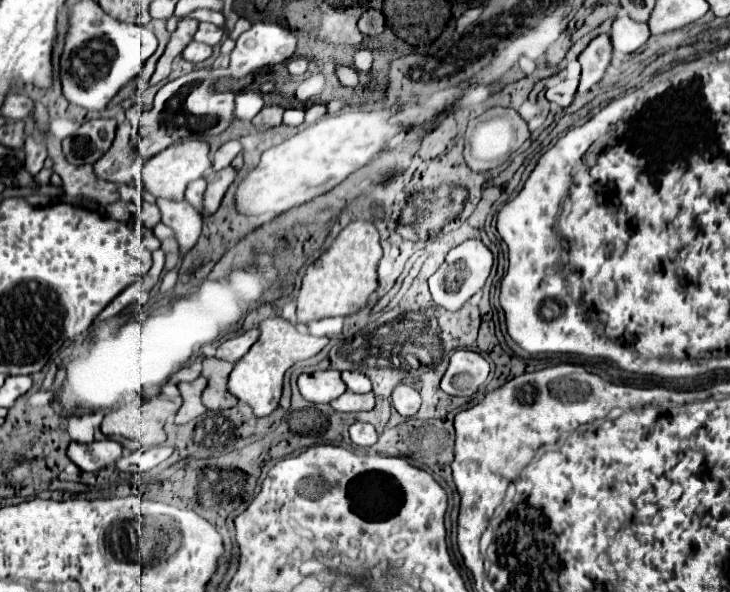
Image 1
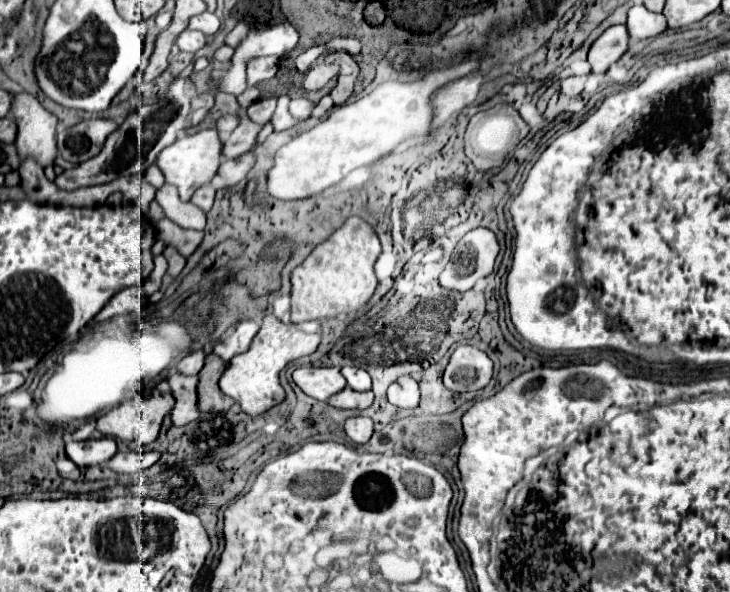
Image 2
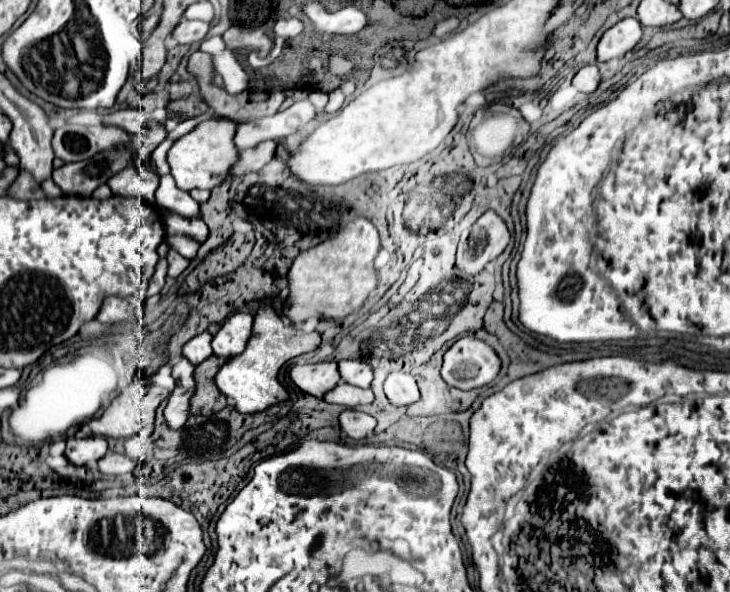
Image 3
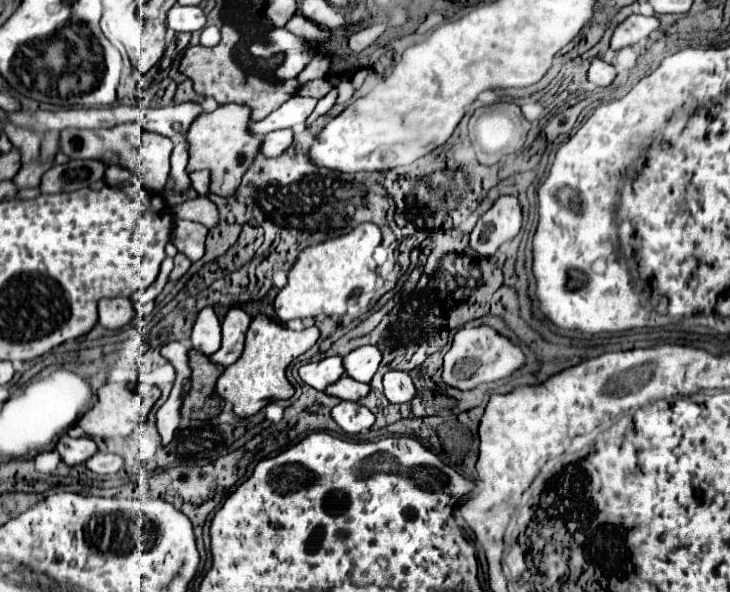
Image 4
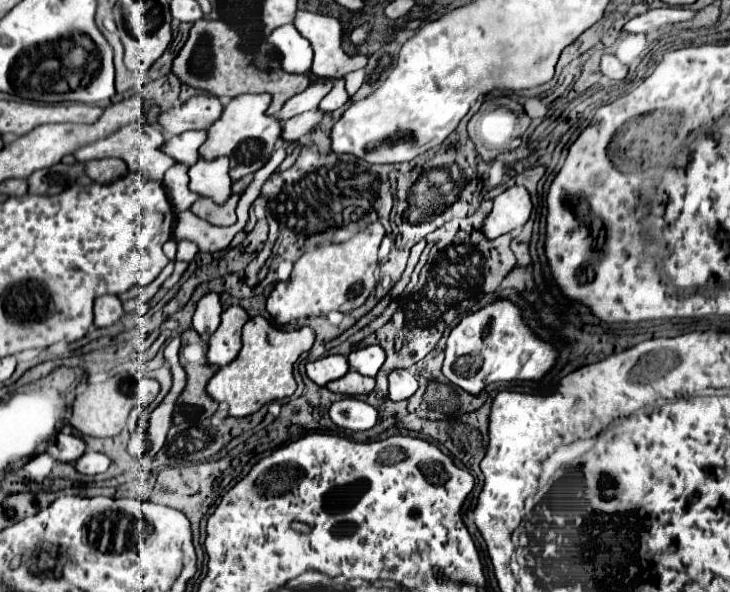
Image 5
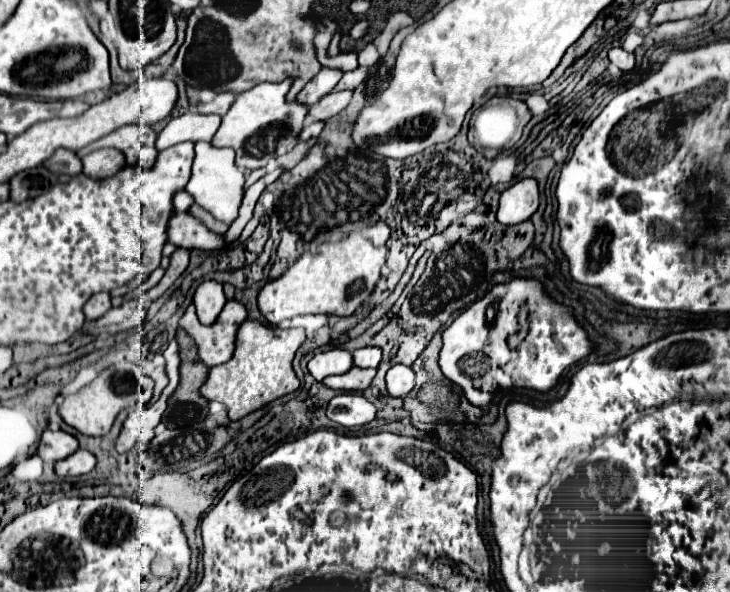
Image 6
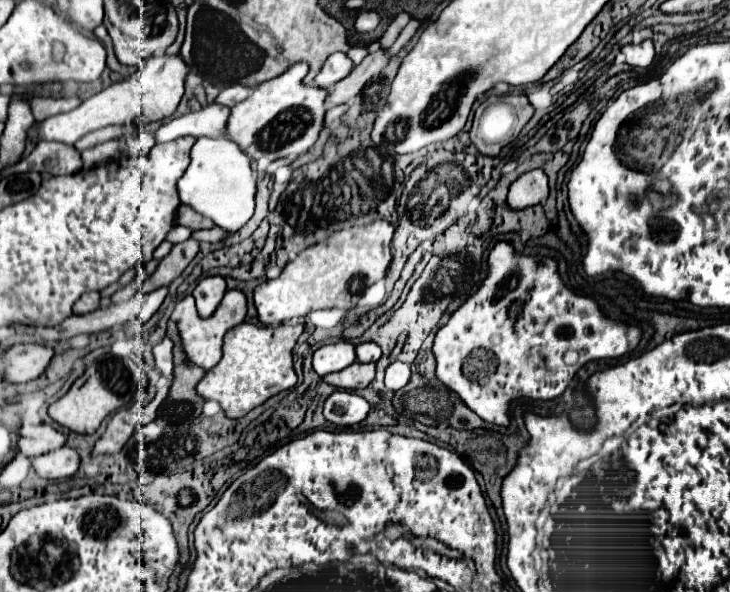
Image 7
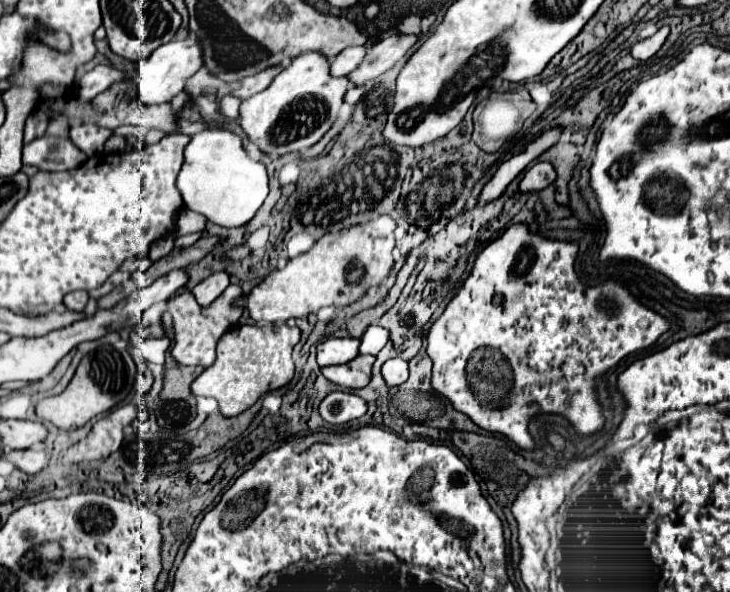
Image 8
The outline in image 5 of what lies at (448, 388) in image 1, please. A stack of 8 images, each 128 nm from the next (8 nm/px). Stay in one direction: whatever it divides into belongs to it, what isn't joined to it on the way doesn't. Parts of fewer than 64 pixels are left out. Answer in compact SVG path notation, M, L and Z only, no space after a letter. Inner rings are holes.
M504 298L504 300L494 300L490 304L486 304L484 308L466 314L456 328L452 328L448 342L446 342L446 350L444 350L446 358L444 358L444 376L460 386L462 390L466 390L468 394L478 396L486 384L490 382L512 382L512 380L522 380L522 382L540 382L556 364L558 360L558 348L552 342L546 342L544 338L540 338L524 320L522 316L522 308Z

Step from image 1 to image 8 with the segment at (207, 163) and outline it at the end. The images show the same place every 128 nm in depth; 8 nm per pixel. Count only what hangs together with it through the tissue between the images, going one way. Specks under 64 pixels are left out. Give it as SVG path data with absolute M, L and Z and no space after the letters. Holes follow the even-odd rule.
M304 52L300 56L296 56L290 66L280 72L280 76L276 76L272 80L272 84L262 90L260 94L254 94L250 98L246 98L240 106L240 126L242 130L248 134L248 138L258 144L258 148L262 152L276 152L276 150L284 150L284 154L290 152L300 152L312 144L316 144L334 124L338 110L344 102L344 94L348 90L348 76L332 76L330 74L330 60L322 54L322 52Z

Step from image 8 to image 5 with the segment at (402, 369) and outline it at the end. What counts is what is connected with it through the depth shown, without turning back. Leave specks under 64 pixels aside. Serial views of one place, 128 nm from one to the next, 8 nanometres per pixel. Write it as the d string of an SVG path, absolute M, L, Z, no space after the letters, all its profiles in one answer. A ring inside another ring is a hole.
M392 370L388 380L390 380L390 400L394 402L408 400L418 390L416 376L410 374L408 370Z

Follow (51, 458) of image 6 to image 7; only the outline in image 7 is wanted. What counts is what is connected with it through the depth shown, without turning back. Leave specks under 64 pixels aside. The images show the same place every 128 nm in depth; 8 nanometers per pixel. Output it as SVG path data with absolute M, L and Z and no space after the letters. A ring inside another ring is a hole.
M38 424L38 426L24 426L18 430L18 454L24 454L28 458L32 456L40 456L44 452L62 448L66 444L64 434L60 434L58 430L54 430L48 424Z

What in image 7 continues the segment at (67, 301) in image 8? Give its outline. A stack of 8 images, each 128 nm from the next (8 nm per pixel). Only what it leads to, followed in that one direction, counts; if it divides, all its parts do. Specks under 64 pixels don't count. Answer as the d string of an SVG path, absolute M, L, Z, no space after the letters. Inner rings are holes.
M86 292L86 294L82 294L82 296L74 302L72 312L74 312L74 314L88 314L88 312L92 312L92 310L98 308L98 300L100 300L100 294L98 294L98 292Z

